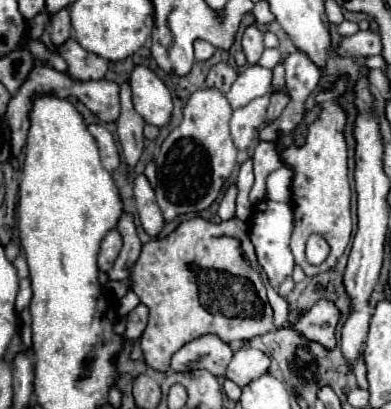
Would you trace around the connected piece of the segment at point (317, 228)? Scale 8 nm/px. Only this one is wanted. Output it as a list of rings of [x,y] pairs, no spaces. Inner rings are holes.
[[[338,80],[334,90],[320,92],[318,102],[322,106],[320,118],[308,126],[306,146],[296,148],[292,144],[292,138],[282,138],[282,162],[288,164],[294,170],[294,184],[292,184],[292,208],[294,208],[294,232],[292,232],[292,252],[296,258],[296,264],[302,266],[306,276],[316,276],[326,270],[332,270],[338,262],[338,258],[344,254],[350,234],[352,234],[352,216],[350,216],[351,190],[348,179],[348,154],[346,154],[346,140],[344,140],[344,124],[346,114],[344,110],[334,102],[336,96],[344,92],[346,80]],[[310,234],[320,234],[328,246],[330,254],[326,262],[320,266],[310,266],[304,258],[304,246]]]

